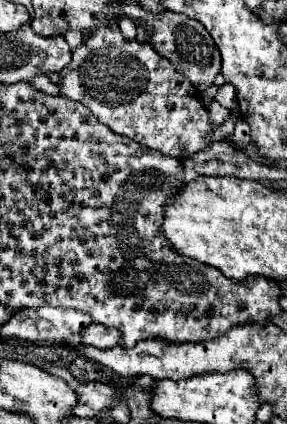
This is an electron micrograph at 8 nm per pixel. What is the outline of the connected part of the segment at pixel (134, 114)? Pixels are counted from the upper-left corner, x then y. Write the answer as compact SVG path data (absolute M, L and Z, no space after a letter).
M102 28L100 32L92 32L92 36L84 36L84 44L72 50L72 62L68 68L60 72L58 82L60 94L88 106L96 120L112 128L114 132L136 140L152 150L158 150L166 156L174 156L186 160L206 148L212 146L210 136L214 134L214 126L210 122L208 110L198 98L198 90L194 84L176 68L172 68L170 60L162 60L152 46L138 44L136 40L126 40L118 28Z

